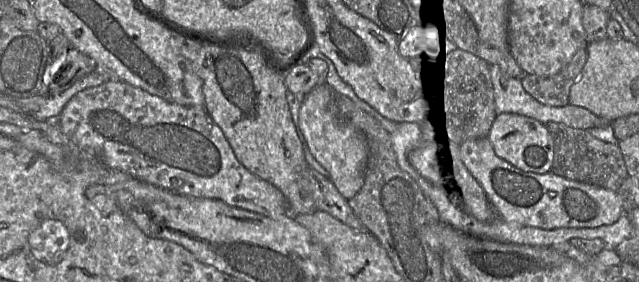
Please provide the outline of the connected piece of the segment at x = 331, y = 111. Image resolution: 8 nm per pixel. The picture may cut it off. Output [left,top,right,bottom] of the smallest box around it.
[298,83,368,200]

